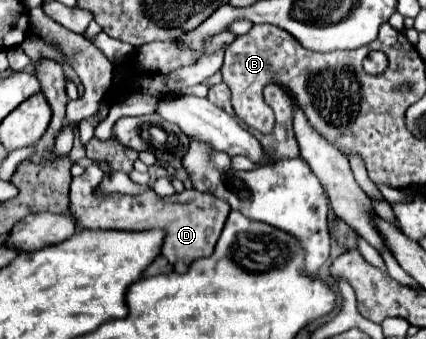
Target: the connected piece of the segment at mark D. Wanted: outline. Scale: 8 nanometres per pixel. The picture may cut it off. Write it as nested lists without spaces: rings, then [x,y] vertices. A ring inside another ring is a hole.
[[[98,165],[86,167],[80,177],[74,177],[70,187],[70,207],[68,215],[76,221],[76,229],[114,229],[114,231],[150,231],[160,229],[166,233],[162,255],[174,265],[176,273],[186,273],[186,269],[202,257],[210,257],[224,221],[230,213],[226,201],[200,191],[182,191],[172,197],[160,197],[154,191],[142,195],[94,195],[94,187],[102,179],[102,169]]]

